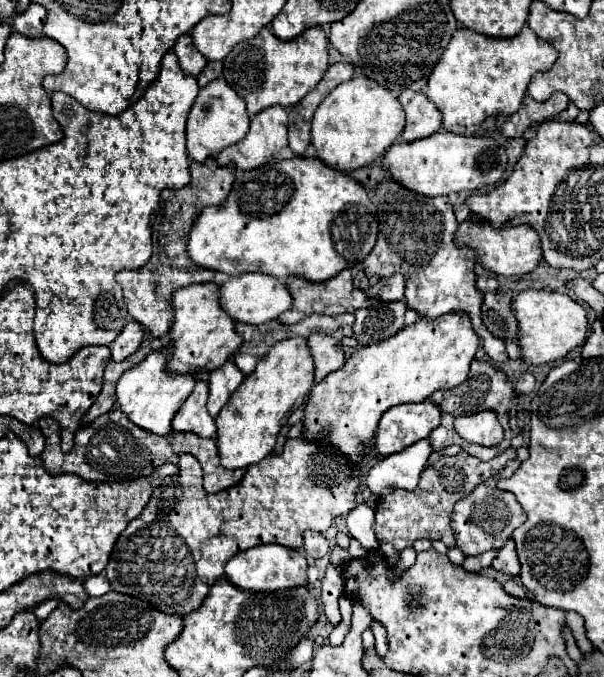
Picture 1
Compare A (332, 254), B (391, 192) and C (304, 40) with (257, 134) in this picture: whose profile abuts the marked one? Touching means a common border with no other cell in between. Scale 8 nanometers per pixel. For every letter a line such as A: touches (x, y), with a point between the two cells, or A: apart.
A: touches (256, 167)
B: apart
C: touches (269, 107)

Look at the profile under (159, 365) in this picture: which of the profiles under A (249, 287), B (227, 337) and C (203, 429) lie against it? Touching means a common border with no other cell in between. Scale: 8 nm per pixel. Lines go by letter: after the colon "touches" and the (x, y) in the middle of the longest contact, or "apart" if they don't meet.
A: apart
B: touches (166, 363)
C: touches (181, 406)

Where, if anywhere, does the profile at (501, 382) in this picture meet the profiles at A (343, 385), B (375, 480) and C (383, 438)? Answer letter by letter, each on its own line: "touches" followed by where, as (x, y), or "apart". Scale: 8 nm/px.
A: touches (453, 387)
B: touches (430, 444)
C: touches (440, 416)

